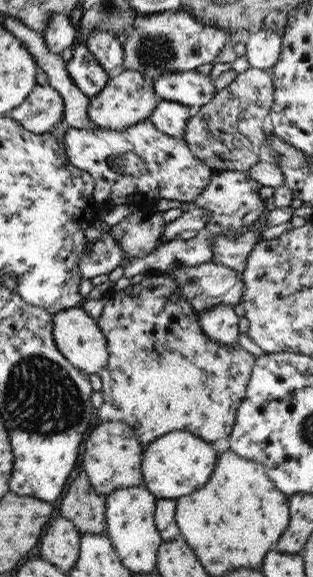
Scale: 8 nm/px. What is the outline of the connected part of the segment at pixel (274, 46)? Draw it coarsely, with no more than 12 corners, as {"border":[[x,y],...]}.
{"border":[[255,29],[245,43],[248,64],[270,70],[282,35]]}

